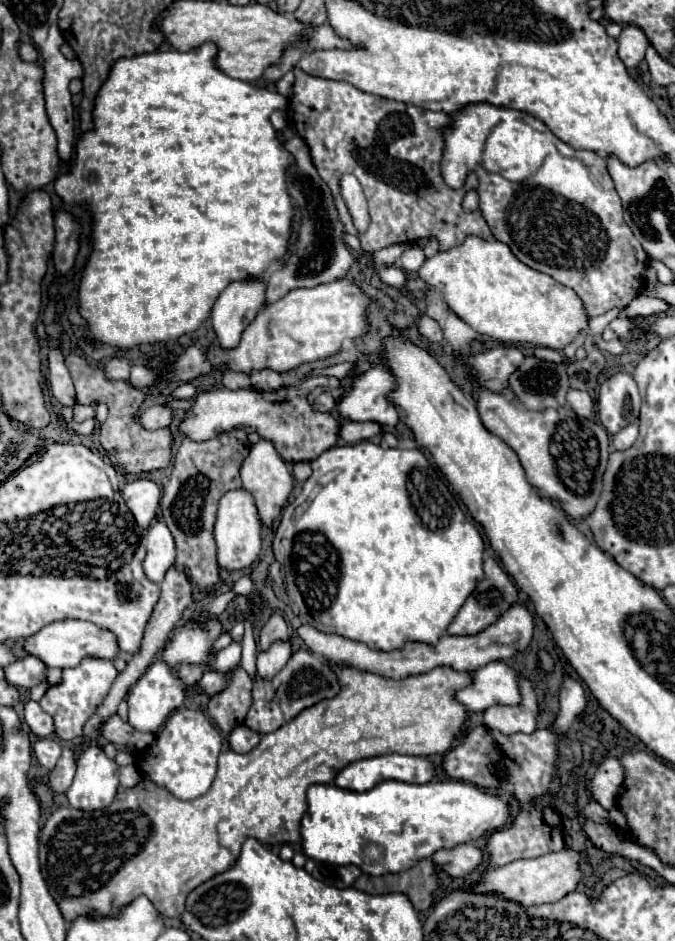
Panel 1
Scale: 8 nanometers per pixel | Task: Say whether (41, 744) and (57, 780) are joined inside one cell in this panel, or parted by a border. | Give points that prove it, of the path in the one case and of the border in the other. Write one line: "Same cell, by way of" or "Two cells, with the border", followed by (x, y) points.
Two cells, with the border (49, 770), (54, 769), (54, 767), (56, 766), (56, 763), (58, 762), (58, 759), (60, 758), (60, 755), (63, 751), (63, 745)

